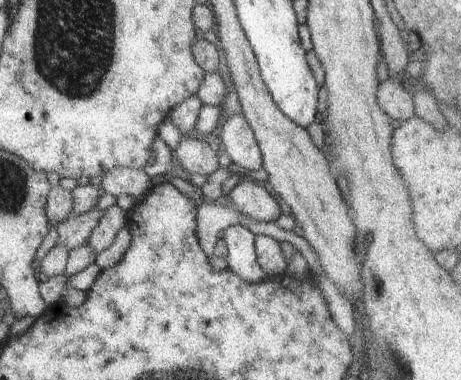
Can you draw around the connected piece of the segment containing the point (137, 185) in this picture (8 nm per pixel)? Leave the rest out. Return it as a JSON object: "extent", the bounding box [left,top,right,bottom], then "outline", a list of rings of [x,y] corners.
{"extent":[100,167,151,197],"outline":[[[115,167],[102,177],[100,190],[102,193],[119,197],[145,196],[151,190],[151,177],[144,168]]]}

